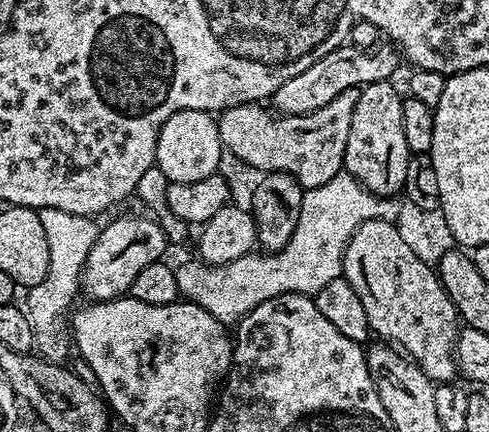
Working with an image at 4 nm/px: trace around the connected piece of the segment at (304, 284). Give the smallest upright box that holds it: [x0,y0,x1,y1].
[174,172,398,326]

